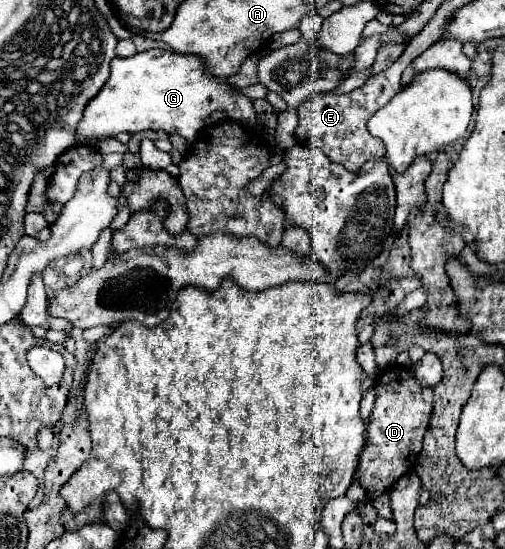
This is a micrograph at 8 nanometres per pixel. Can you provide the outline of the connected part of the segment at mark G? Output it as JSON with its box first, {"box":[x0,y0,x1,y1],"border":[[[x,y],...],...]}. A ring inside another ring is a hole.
{"box":[76,48,256,142],"border":[[[152,48],[130,58],[116,56],[110,62],[110,78],[84,108],[84,116],[76,128],[76,142],[104,140],[120,132],[140,130],[162,130],[166,134],[180,134],[188,142],[194,142],[204,126],[204,118],[214,110],[226,112],[238,124],[256,128],[252,102],[238,96],[228,84],[216,82],[206,74],[204,62],[198,56],[184,56],[160,48]]]}

